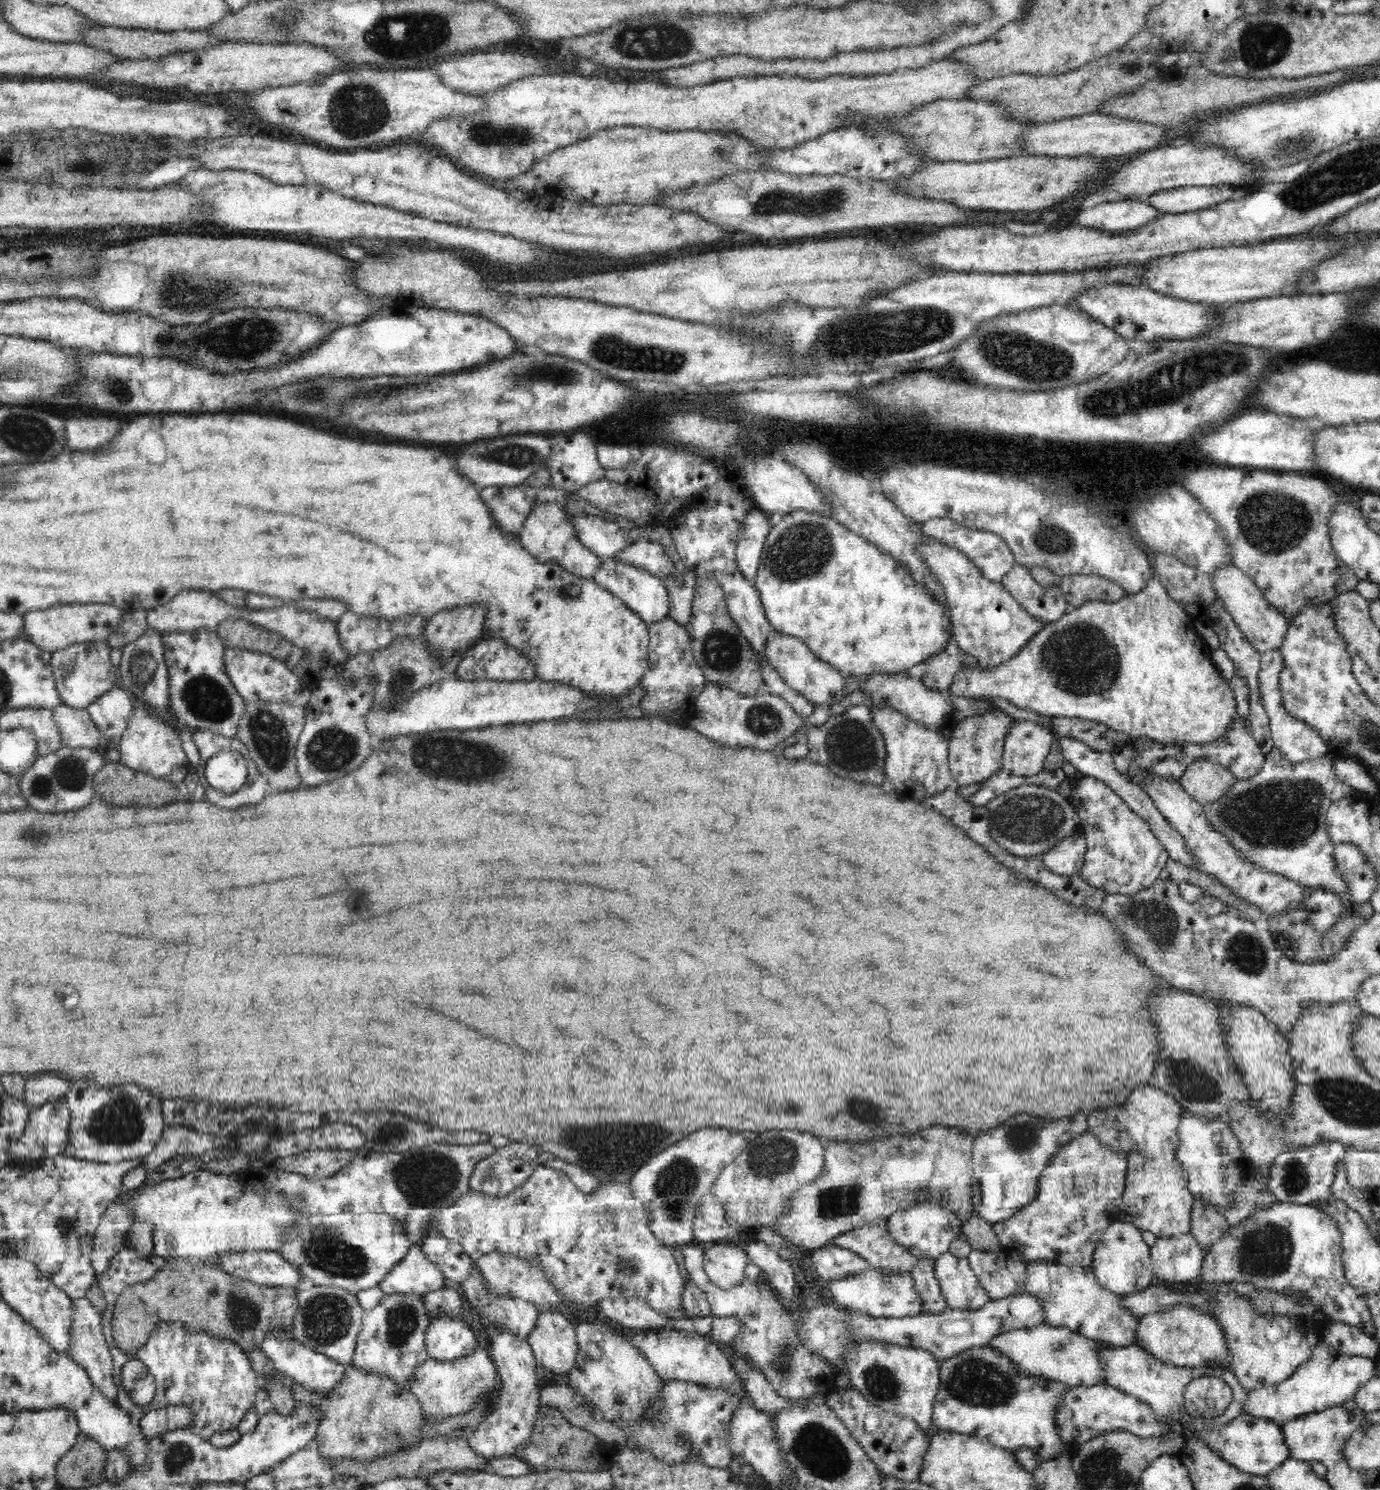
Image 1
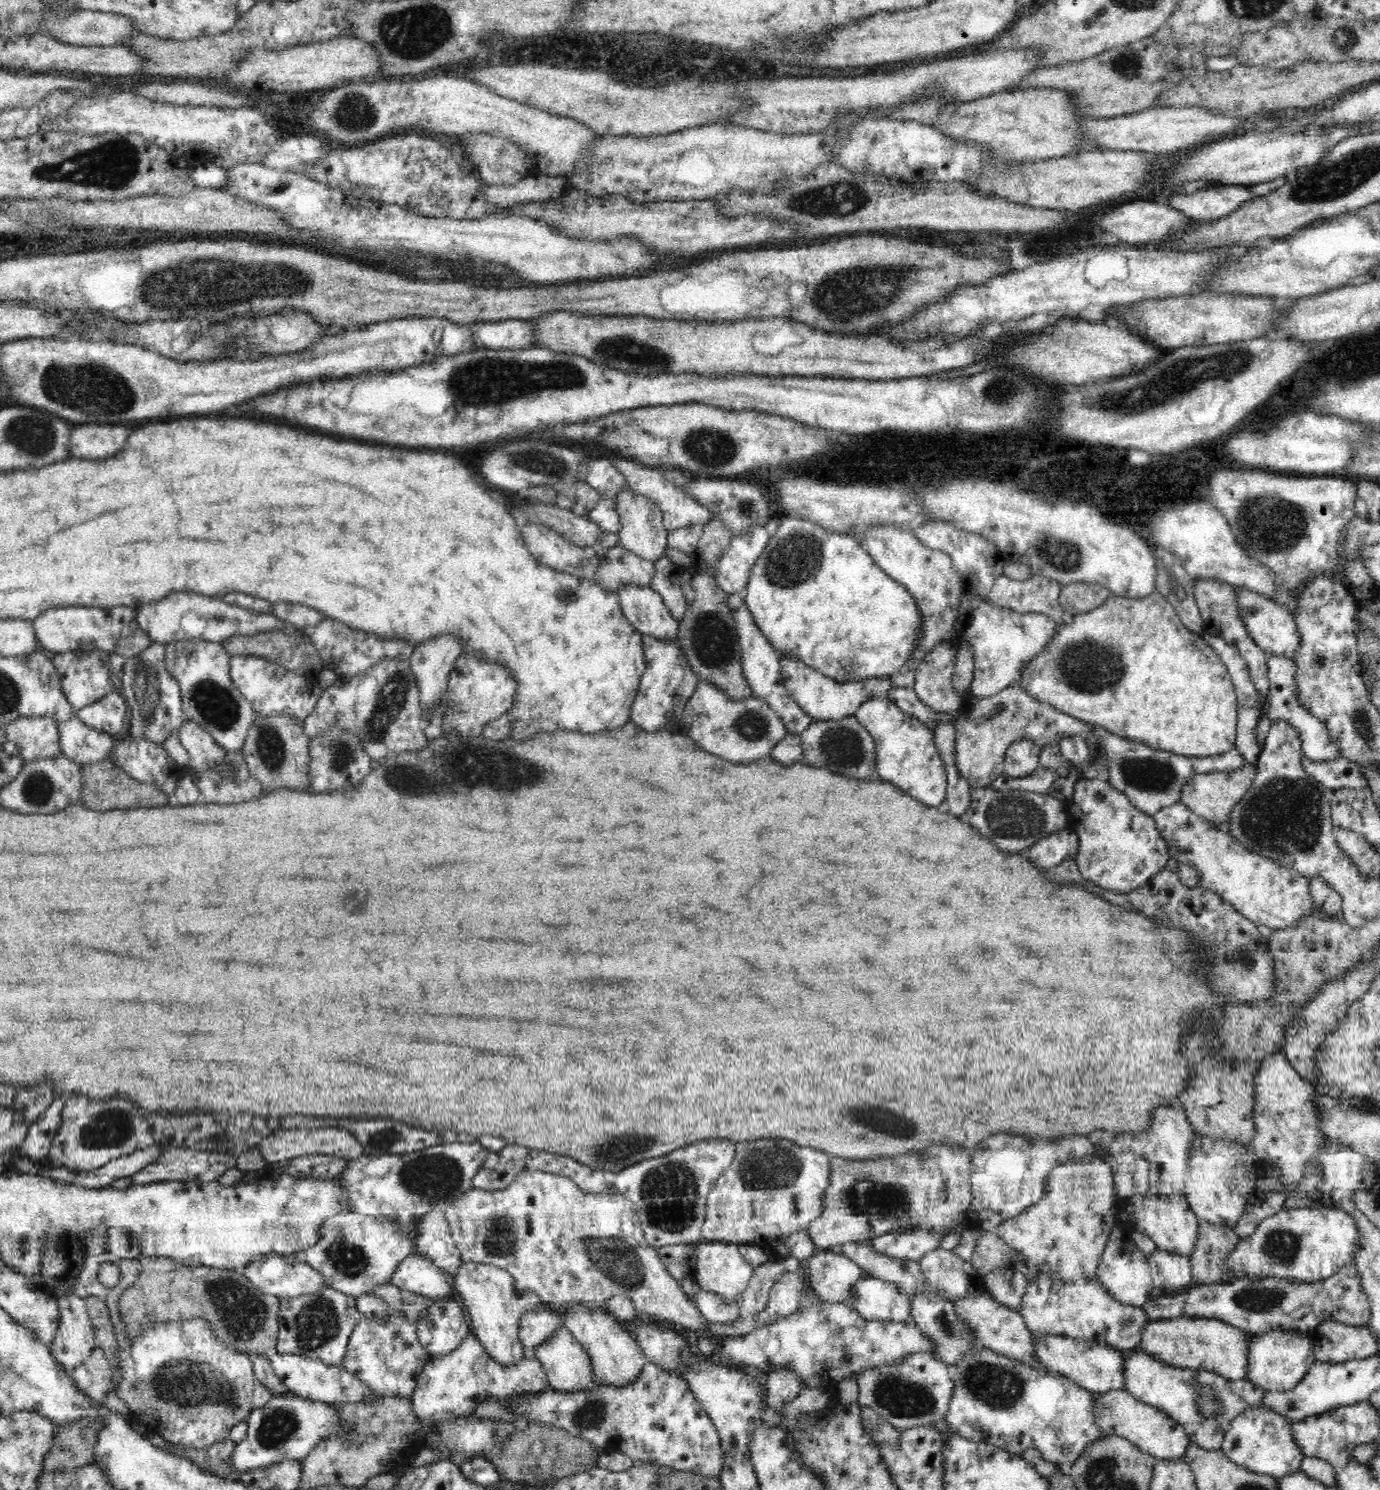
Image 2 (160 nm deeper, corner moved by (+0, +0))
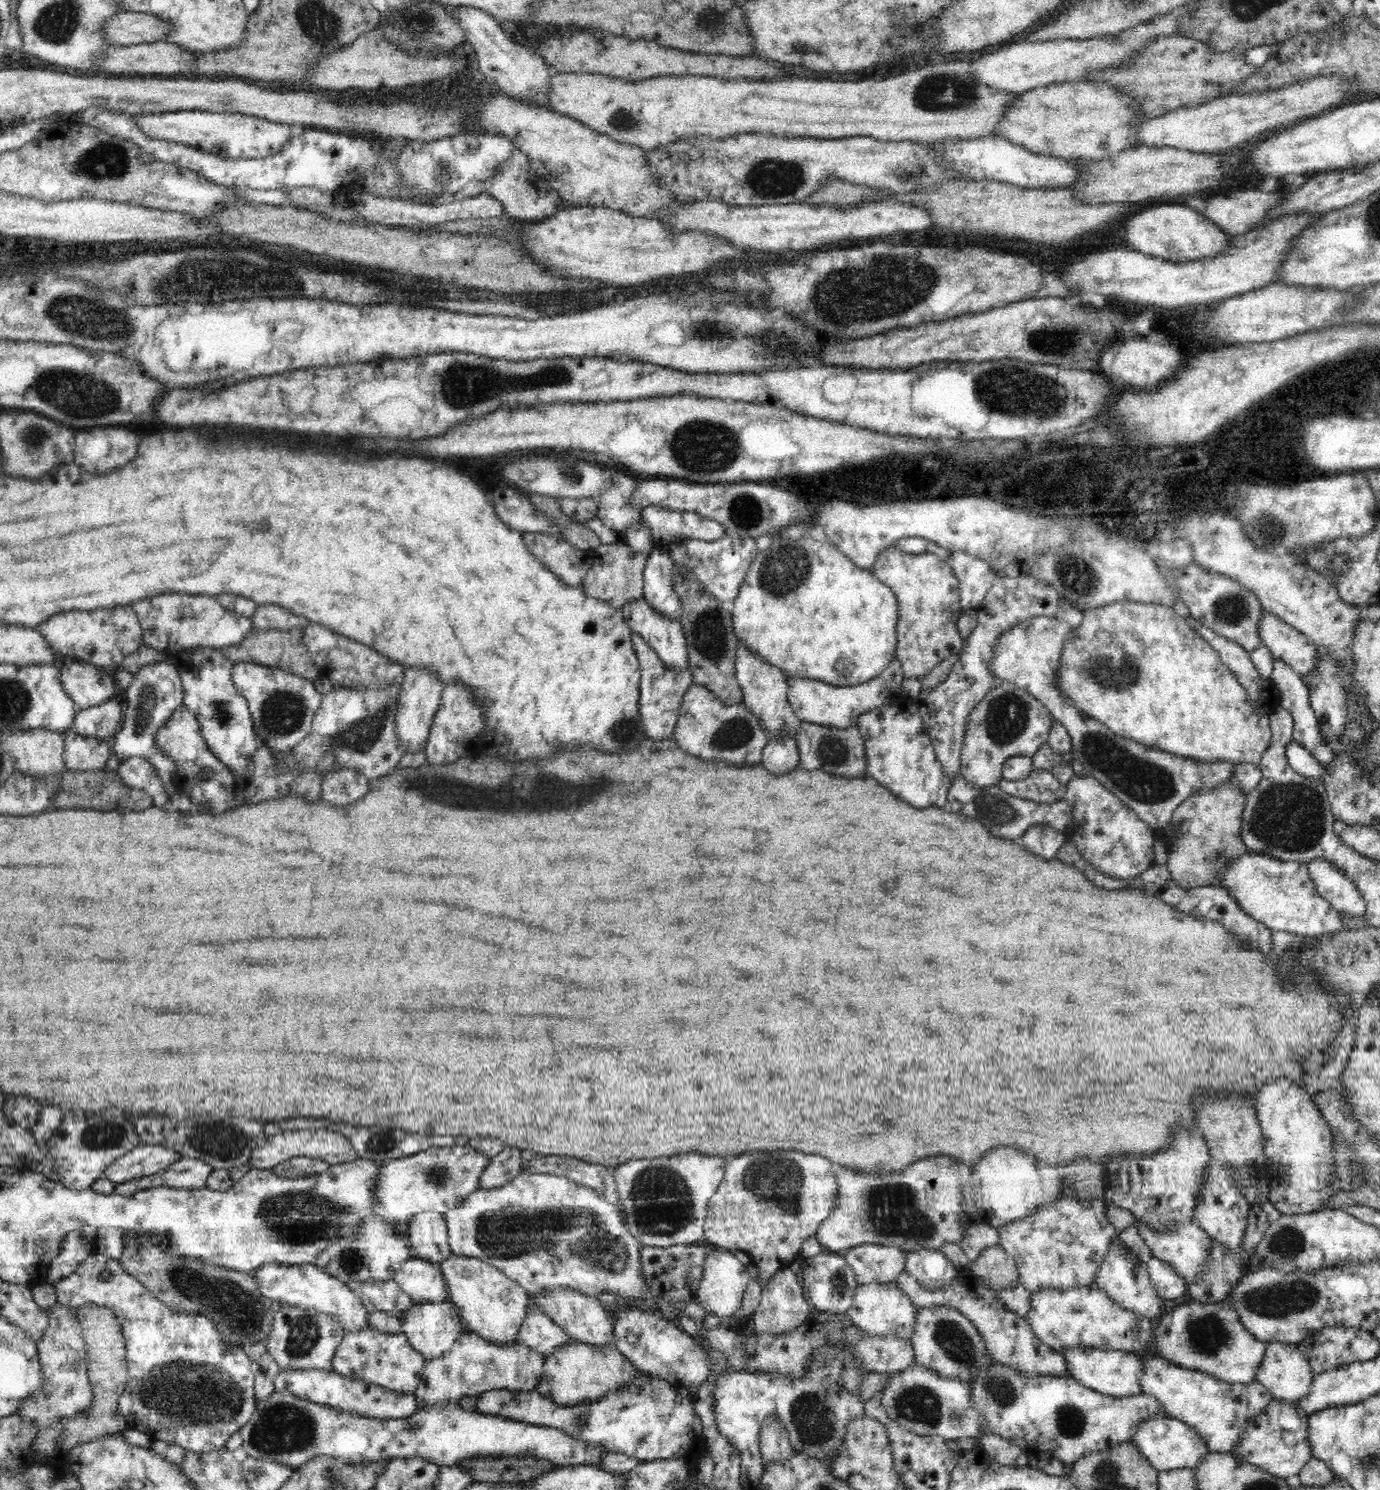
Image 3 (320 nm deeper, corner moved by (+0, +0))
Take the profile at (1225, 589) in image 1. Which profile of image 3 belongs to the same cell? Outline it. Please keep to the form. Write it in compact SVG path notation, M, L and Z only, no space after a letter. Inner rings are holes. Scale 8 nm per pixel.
M1265 611L1261 616L1258 628L1261 640L1274 660L1288 663L1309 688L1314 688L1310 680L1317 666L1317 646L1305 634L1280 620L1271 611Z

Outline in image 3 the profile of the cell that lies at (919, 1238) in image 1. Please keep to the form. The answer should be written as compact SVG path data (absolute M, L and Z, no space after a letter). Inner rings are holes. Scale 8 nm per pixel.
M876 1245L855 1246L842 1257L855 1274L856 1286L896 1281L904 1271L907 1251L899 1247Z

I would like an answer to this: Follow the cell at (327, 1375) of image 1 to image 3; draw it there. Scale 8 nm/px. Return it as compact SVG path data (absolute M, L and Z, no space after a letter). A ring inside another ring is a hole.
M280 1369L273 1381L278 1392L288 1391L298 1398L368 1418L382 1420L408 1418L419 1409L414 1392L396 1393L382 1386L346 1378L334 1371Z

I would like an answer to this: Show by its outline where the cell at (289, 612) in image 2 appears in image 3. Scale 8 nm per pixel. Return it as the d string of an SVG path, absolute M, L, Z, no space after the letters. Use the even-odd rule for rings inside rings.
M257 605L254 614L249 618L252 621L252 630L288 630L298 628L304 630L309 625L306 617L296 617L288 609L278 605Z

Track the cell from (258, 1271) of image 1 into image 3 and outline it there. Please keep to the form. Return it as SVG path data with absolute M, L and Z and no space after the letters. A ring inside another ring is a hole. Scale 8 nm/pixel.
M268 1263L255 1270L254 1275L261 1294L272 1301L276 1307L302 1307L304 1310L334 1315L348 1333L369 1327L369 1310L364 1307L355 1292L340 1279L324 1272L315 1263L295 1265Z

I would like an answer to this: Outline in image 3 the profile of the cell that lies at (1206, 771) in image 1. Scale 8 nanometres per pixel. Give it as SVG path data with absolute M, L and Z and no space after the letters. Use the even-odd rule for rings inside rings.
M1225 783L1219 788L1200 790L1173 812L1170 824L1178 828L1180 838L1168 850L1165 864L1178 886L1185 889L1210 886L1233 860L1248 853L1241 838L1241 821L1246 801L1242 788Z

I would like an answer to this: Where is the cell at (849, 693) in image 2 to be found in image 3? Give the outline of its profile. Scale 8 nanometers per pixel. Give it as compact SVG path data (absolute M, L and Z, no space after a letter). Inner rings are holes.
M894 656L878 676L871 678L869 682L864 682L855 686L832 686L824 682L817 682L816 679L800 678L799 676L788 675L788 700L793 713L801 722L807 722L822 726L856 727L857 719L870 710L877 707L888 706L900 692L905 674L901 669L901 662Z

